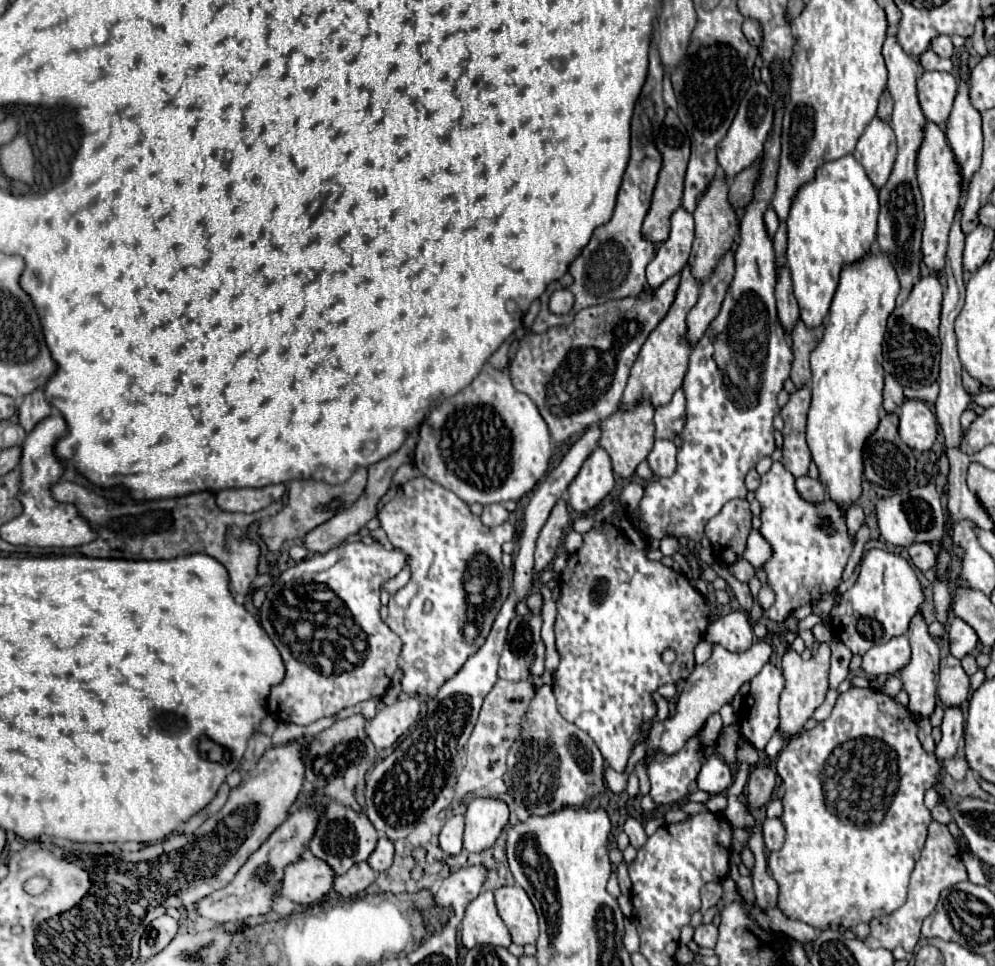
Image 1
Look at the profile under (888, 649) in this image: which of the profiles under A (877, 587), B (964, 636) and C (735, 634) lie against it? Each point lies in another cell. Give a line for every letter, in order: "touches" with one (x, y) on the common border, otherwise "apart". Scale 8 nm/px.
A: touches (884, 643)
B: apart
C: apart

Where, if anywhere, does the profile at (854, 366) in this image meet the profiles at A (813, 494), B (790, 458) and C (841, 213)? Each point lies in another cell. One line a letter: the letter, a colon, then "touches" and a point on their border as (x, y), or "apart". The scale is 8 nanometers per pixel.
A: touches (823, 487)
B: touches (806, 422)
C: touches (838, 284)

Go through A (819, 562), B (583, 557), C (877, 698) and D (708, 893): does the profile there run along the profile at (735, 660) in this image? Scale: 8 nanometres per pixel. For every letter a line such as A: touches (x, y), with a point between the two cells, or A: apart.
A: apart
B: touches (690, 674)
C: apart
D: apart

